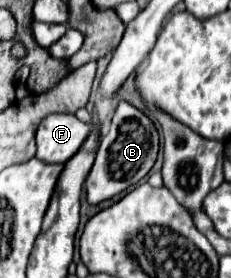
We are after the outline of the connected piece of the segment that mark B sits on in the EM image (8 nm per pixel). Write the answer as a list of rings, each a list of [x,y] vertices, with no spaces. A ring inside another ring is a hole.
[[[120,100],[110,130],[108,134],[102,136],[98,152],[96,152],[96,162],[86,178],[86,190],[88,190],[88,202],[98,204],[114,194],[120,194],[128,190],[130,186],[138,184],[154,166],[156,156],[158,156],[158,130],[154,122],[136,106],[132,106],[126,100]]]

